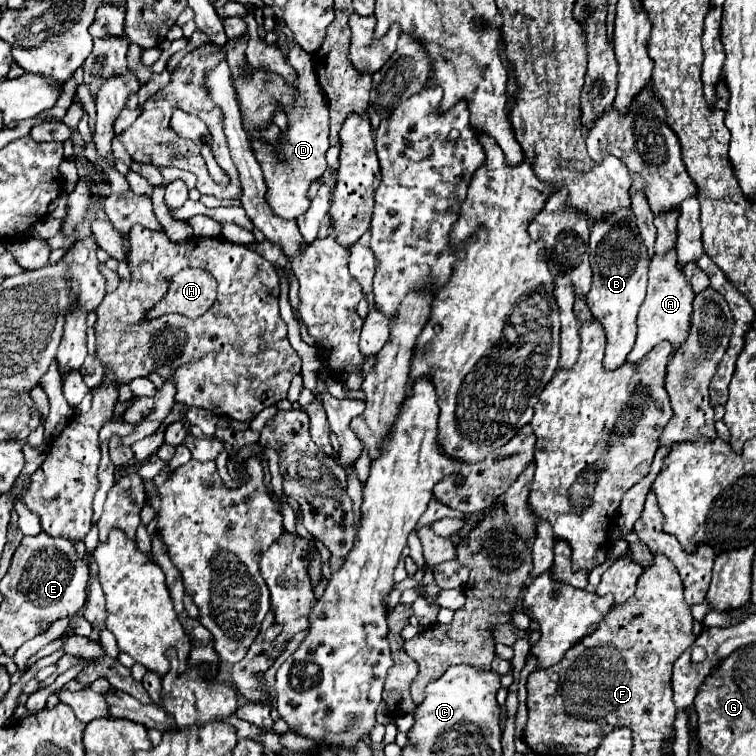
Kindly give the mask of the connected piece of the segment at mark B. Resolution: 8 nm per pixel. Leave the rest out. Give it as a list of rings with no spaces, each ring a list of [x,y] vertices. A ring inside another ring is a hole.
[[[621,208],[617,214],[609,216],[609,220],[599,220],[591,226],[591,290],[585,296],[585,302],[597,322],[601,322],[607,348],[603,366],[607,370],[615,370],[621,366],[631,352],[637,336],[637,310],[645,300],[645,286],[647,286],[647,268],[649,258],[645,246],[637,234],[635,218],[631,208]]]

